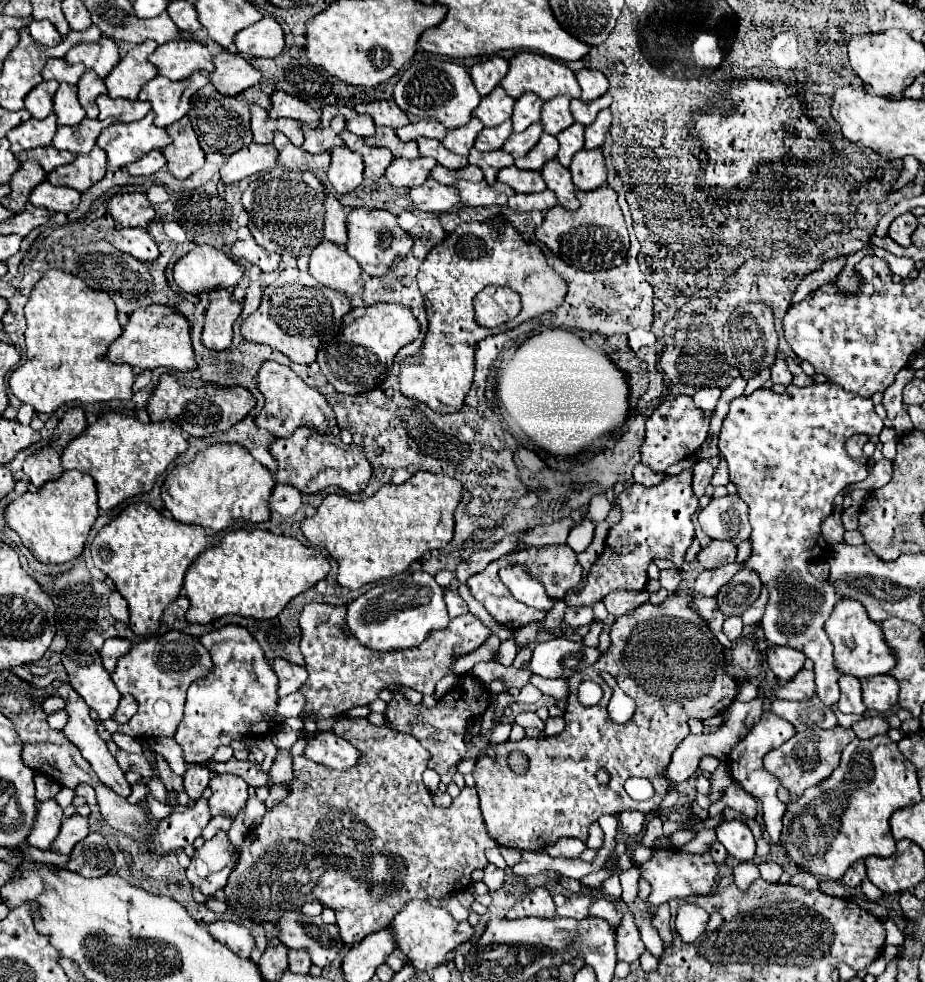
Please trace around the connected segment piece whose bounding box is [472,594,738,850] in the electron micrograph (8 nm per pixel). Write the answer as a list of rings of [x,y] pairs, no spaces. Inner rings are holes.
[[[668,594],[668,598],[662,604],[642,604],[634,612],[628,612],[626,616],[620,616],[612,628],[610,628],[610,648],[602,654],[602,660],[598,660],[596,668],[586,668],[574,676],[568,678],[570,694],[568,694],[568,706],[564,712],[566,728],[558,736],[544,736],[540,738],[524,738],[520,742],[500,742],[494,744],[492,750],[496,754],[490,758],[486,748],[478,750],[476,754],[476,766],[472,770],[472,776],[476,780],[476,790],[480,796],[480,810],[488,828],[488,834],[500,844],[508,848],[518,850],[544,850],[548,844],[556,842],[562,836],[578,838],[586,842],[588,838],[588,826],[598,820],[600,814],[620,814],[624,810],[640,810],[642,814],[658,812],[666,790],[666,766],[670,764],[672,750],[676,744],[688,736],[688,720],[698,718],[706,720],[718,714],[724,714],[736,694],[738,684],[736,678],[726,670],[726,656],[724,646],[714,638],[708,622],[692,608],[692,594]],[[598,672],[610,672],[616,680],[622,692],[626,692],[636,702],[636,712],[632,718],[624,724],[614,722],[608,716],[608,702],[612,698],[610,686],[600,678]],[[582,680],[594,680],[602,686],[604,696],[600,704],[596,706],[582,706],[576,698],[578,684]],[[512,752],[520,752],[528,758],[528,770],[524,774],[516,774],[508,766],[508,756]],[[604,768],[610,774],[610,784],[602,786],[596,780],[596,772]],[[632,776],[648,778],[654,786],[654,796],[644,802],[632,800],[626,790],[624,782]]]

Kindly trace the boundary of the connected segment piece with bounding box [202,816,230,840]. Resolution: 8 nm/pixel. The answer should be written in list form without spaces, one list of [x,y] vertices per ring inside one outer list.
[[[214,816],[214,818],[206,824],[206,828],[204,828],[204,832],[202,832],[202,838],[208,840],[208,838],[212,838],[218,830],[228,830],[228,828],[230,828],[230,820],[228,820],[228,818]]]

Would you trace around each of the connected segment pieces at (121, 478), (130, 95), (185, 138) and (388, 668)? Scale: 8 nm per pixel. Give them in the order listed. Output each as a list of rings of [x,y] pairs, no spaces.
[[[108,412],[76,436],[62,452],[62,466],[66,470],[80,470],[96,480],[98,508],[102,512],[112,510],[122,500],[148,492],[158,474],[162,474],[170,462],[188,450],[186,436],[172,420],[164,422],[140,422],[132,416]]]
[[[144,42],[136,48],[132,48],[114,68],[112,72],[104,78],[108,96],[110,98],[126,98],[126,100],[136,100],[140,88],[152,80],[158,72],[156,68],[148,62],[148,56],[156,50],[156,42]]]
[[[184,116],[178,122],[170,124],[166,132],[172,138],[172,144],[162,148],[162,154],[168,160],[168,170],[176,178],[188,178],[192,172],[204,166],[204,152],[192,130],[192,124]]]
[[[310,602],[302,614],[300,614],[300,650],[306,660],[308,680],[302,688],[306,696],[306,712],[314,712],[320,720],[330,718],[334,714],[344,714],[354,706],[370,704],[378,698],[378,694],[400,682],[402,686],[414,688],[424,696],[434,694],[434,686],[444,676],[452,674],[452,664],[460,658],[476,650],[486,642],[486,638],[492,634],[476,616],[464,614],[454,620],[450,620],[448,628],[430,632],[428,638],[414,648],[406,650],[372,650],[360,644],[346,626],[346,610],[344,606],[330,606],[320,602]]]

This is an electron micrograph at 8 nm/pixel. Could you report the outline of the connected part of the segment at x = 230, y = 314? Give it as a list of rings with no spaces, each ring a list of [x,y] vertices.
[[[212,290],[210,306],[204,318],[202,344],[212,350],[226,350],[232,344],[232,324],[240,316],[242,304],[232,296],[230,290]]]

